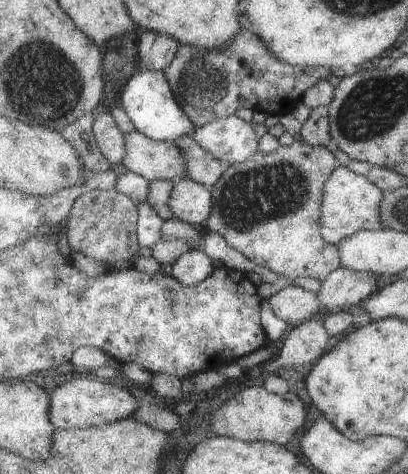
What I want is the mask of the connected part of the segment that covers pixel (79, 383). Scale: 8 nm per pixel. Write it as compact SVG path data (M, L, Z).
M82 375L72 381L59 383L51 392L51 420L58 430L105 426L112 422L134 416L143 403L124 387L96 381L89 375Z

